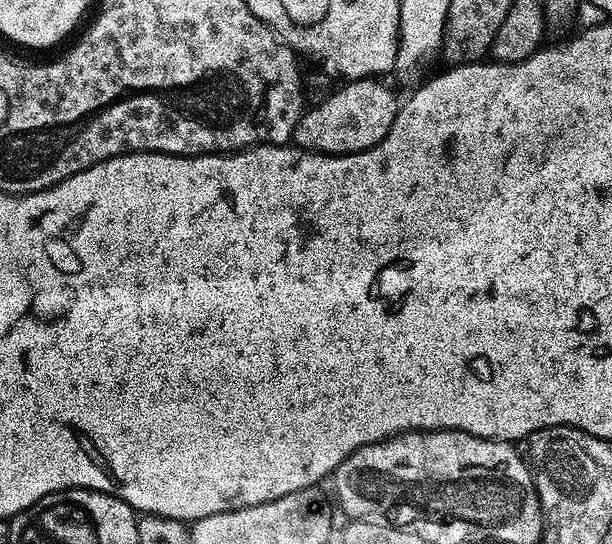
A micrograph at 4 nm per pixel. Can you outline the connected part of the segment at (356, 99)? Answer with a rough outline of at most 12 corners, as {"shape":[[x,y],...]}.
{"shape":[[353,79],[304,110],[294,146],[356,155],[387,136],[401,103]]}

